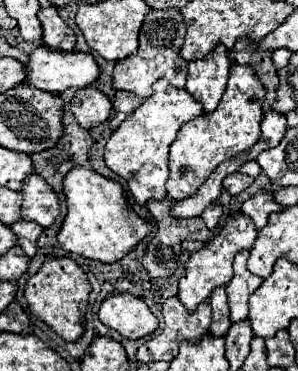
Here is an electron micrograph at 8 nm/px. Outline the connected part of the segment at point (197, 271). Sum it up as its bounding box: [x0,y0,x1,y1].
[178,212,258,312]

